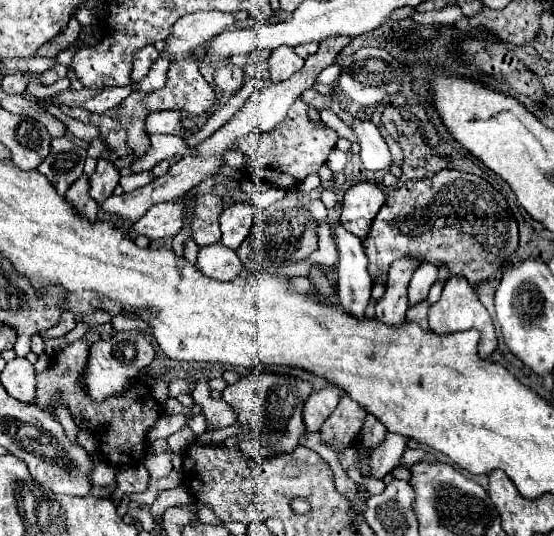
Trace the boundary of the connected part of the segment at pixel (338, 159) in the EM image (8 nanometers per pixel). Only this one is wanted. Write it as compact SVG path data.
M335 148L331 154L329 154L329 160L327 160L327 166L333 170L333 172L341 172L347 164L347 154L341 152L339 148Z

